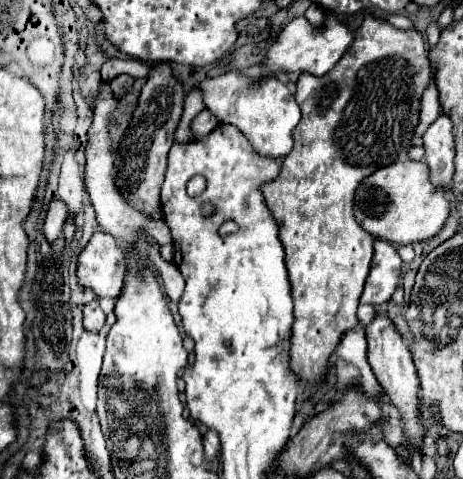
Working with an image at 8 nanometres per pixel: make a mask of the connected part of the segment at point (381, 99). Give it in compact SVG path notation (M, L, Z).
M368 17L362 27L356 31L356 39L352 43L352 47L348 49L348 53L344 53L344 57L340 59L340 63L328 71L328 79L326 77L315 77L310 73L302 73L298 79L298 91L296 91L296 103L302 109L302 123L294 129L294 149L284 157L282 163L282 171L280 175L262 185L262 193L266 199L268 209L272 211L274 219L278 221L280 227L280 241L284 245L286 251L286 269L288 269L288 277L290 277L290 285L292 285L292 297L294 297L294 327L292 327L292 347L290 347L290 367L296 375L304 377L310 381L316 381L324 375L326 367L328 367L328 357L332 355L332 351L336 349L340 335L348 329L358 327L358 319L356 319L356 307L358 307L358 299L362 295L364 289L364 281L368 277L368 269L370 269L370 261L374 255L374 241L376 237L370 235L368 231L364 231L356 219L354 219L354 191L358 189L358 183L362 183L362 179L366 179L366 175L372 175L374 171L378 171L380 167L386 167L390 163L394 163L400 153L408 151L412 147L412 137L414 137L414 129L420 121L420 97L426 91L426 87L432 81L432 69L430 69L430 61L428 61L428 51L424 45L424 39L418 31L400 31L396 27L392 27L386 21L380 19L372 19Z

